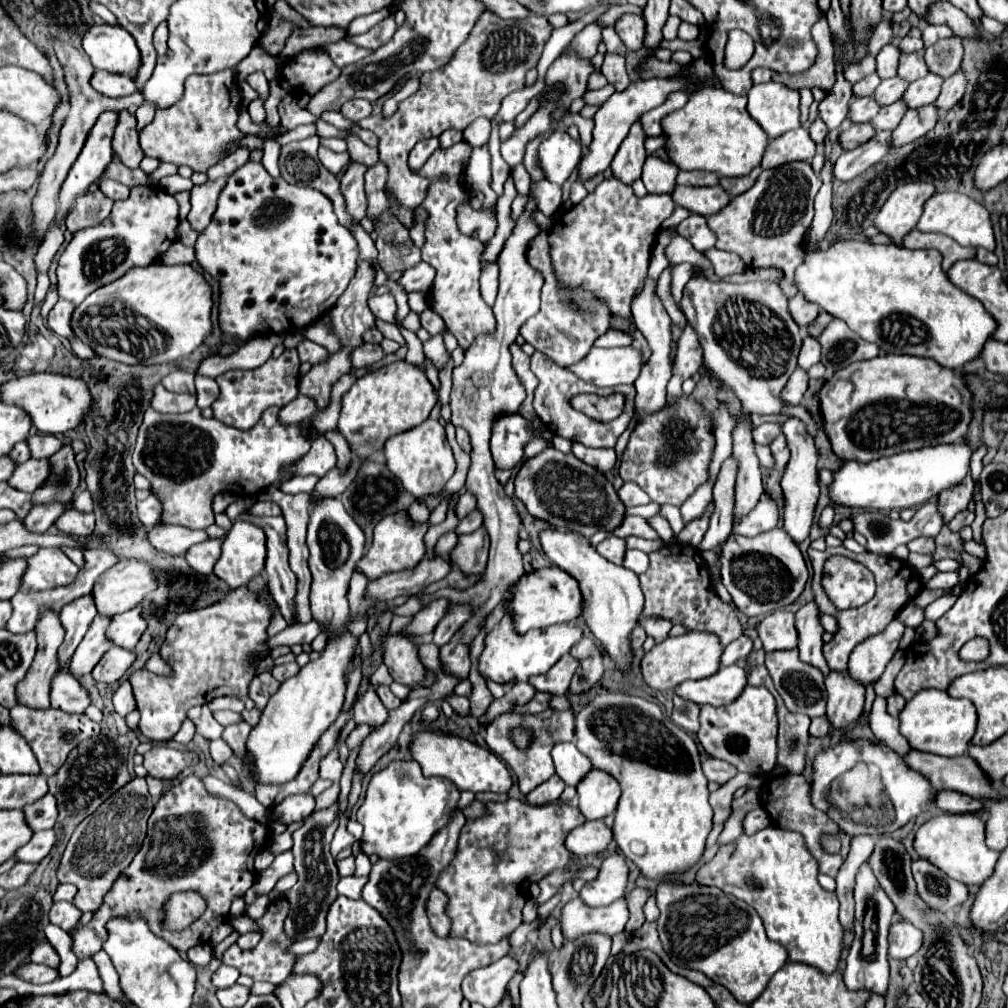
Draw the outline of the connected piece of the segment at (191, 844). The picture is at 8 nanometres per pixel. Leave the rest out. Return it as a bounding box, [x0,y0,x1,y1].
[72,776,270,960]

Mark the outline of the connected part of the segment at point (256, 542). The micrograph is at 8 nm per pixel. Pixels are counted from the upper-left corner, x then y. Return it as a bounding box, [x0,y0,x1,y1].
[214,520,264,588]

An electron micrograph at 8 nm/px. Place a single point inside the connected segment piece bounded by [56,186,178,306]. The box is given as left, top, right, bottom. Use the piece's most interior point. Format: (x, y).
(140, 229)

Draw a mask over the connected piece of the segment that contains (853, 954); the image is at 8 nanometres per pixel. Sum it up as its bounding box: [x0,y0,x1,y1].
[844,862,896,994]

